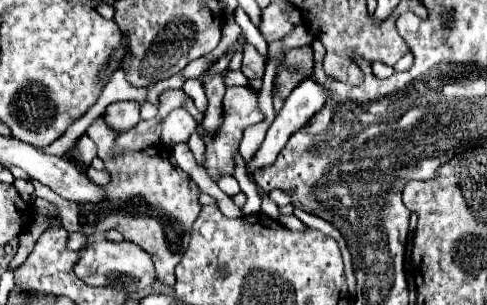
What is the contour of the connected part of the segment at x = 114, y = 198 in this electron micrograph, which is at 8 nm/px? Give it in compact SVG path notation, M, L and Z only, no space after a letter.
M97 118L89 128L87 136L97 144L99 158L105 162L105 170L111 172L111 182L105 186L109 200L97 206L75 204L59 198L51 188L41 182L33 182L37 198L45 198L59 208L59 220L67 232L81 232L85 236L103 234L105 230L119 230L127 242L141 246L147 254L151 254L157 278L161 284L175 284L175 266L187 250L191 238L191 226L199 216L199 188L181 168L175 168L167 156L151 154L151 152L167 152L163 148L147 148L139 152L123 150L115 152L115 138L119 136L111 130L103 118Z

